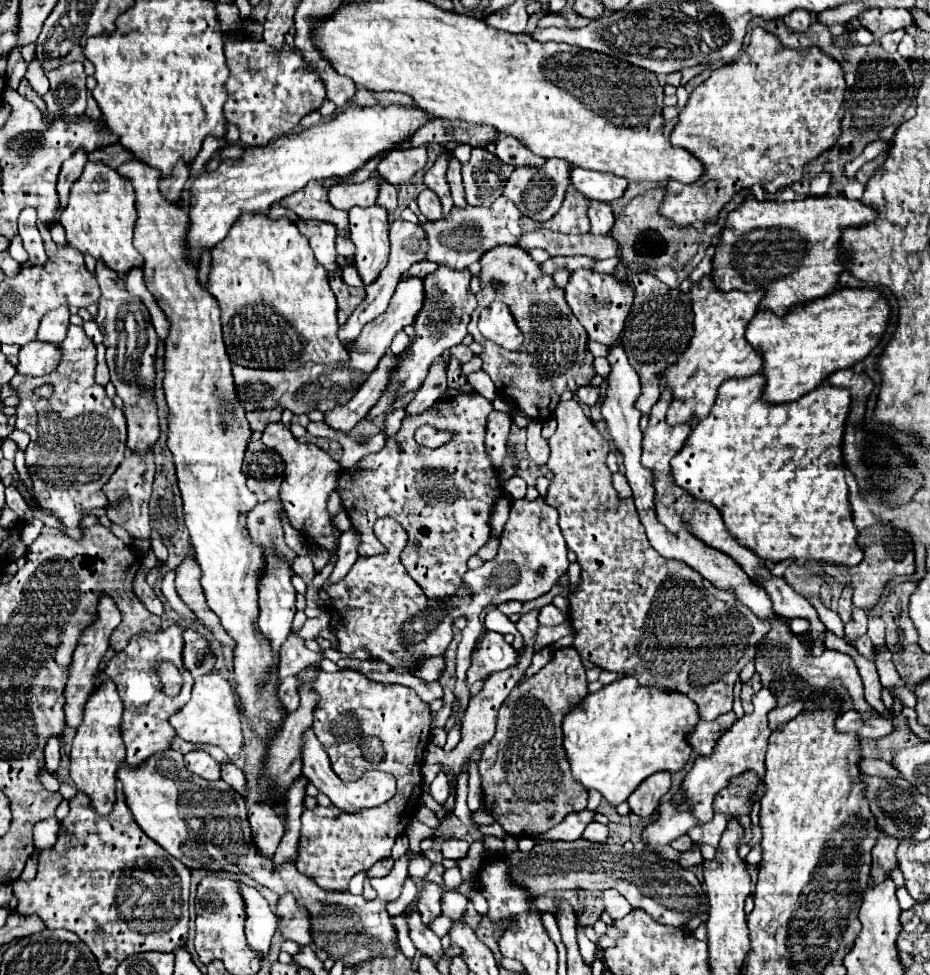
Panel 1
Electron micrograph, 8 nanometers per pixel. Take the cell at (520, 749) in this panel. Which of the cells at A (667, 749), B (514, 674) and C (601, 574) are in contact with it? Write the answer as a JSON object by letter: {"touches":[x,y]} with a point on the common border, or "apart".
{"A":{"touches":[565,749]},"B":{"touches":[496,722]},"C":{"touches":[577,652]}}

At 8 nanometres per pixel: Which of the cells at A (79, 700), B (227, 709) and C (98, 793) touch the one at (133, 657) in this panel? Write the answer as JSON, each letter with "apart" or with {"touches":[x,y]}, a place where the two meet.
{"A":{"touches":[95,678]},"B":{"touches":[181,708]},"C":{"touches":[121,713]}}

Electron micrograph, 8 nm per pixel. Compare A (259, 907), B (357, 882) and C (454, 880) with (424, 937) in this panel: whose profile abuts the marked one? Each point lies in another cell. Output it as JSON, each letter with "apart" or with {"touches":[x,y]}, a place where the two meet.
{"A":"apart","B":"apart","C":"apart"}

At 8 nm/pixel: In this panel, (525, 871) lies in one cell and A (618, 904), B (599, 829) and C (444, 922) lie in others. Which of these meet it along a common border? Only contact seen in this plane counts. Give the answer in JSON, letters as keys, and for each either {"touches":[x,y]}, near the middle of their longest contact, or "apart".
{"A":{"touches":[622,895]},"B":{"touches":[592,842]},"C":"apart"}

